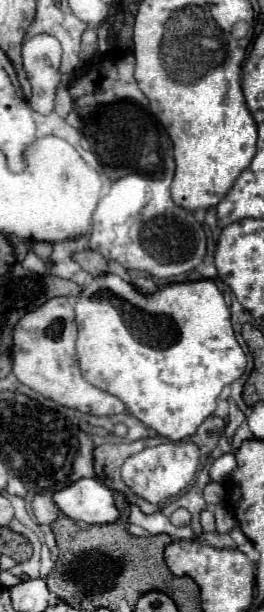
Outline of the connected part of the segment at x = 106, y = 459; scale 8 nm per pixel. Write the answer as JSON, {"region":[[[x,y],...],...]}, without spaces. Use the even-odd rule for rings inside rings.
{"region":[[[140,439],[134,443],[104,443],[100,447],[94,449],[94,469],[96,469],[96,477],[108,485],[110,489],[122,491],[126,495],[126,499],[130,503],[140,503],[140,499],[126,487],[126,483],[120,477],[120,467],[124,463],[126,457],[142,451],[148,445],[148,439]]]}

